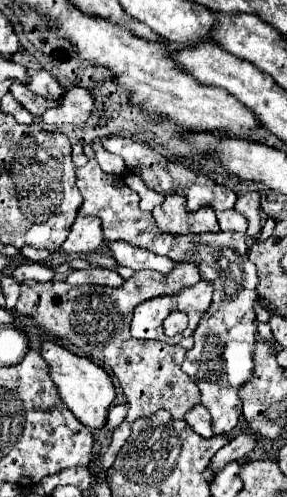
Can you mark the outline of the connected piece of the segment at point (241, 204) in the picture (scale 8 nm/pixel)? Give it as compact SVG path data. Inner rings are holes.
M250 191L250 193L244 193L238 197L234 209L242 215L246 215L248 219L248 231L246 235L248 237L256 237L258 231L260 231L260 195Z

